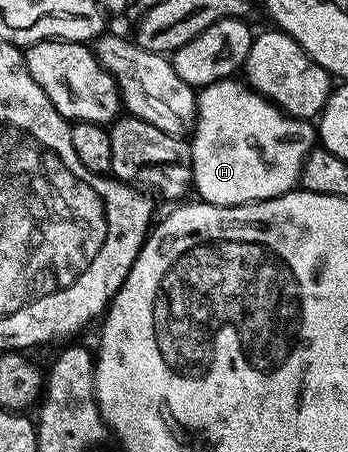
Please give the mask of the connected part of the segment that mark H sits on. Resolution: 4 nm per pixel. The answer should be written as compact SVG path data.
M227 79L197 90L198 118L194 121L189 138L194 172L193 192L199 193L207 205L232 207L251 205L254 201L267 201L285 193L293 193L302 180L302 168L308 155L316 147L316 129L309 120L290 117L268 98L255 93L245 80Z

